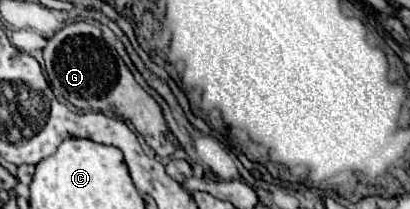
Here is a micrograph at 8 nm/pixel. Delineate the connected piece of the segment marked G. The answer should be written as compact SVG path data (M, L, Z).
M73 22L55 32L53 38L47 40L43 48L47 80L59 100L73 104L77 110L99 110L99 112L115 112L129 120L135 130L145 138L145 142L159 154L171 156L175 152L175 144L167 142L167 122L161 114L159 104L135 82L133 74L117 54L113 46L109 46L101 30L87 22Z

